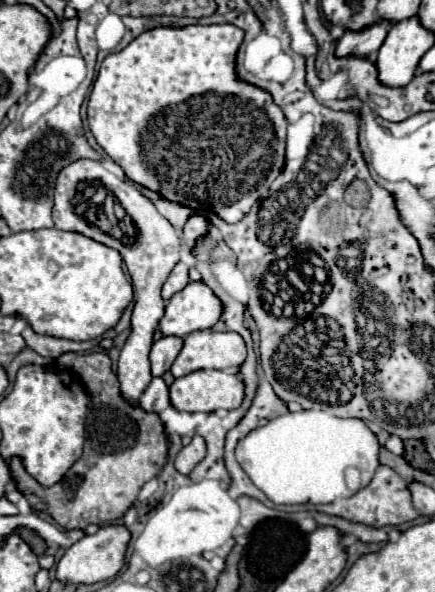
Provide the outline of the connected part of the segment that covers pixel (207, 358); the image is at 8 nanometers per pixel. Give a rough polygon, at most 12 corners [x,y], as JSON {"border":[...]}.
{"border":[[237,332],[185,338],[175,378],[203,368],[237,370],[247,346]]}

